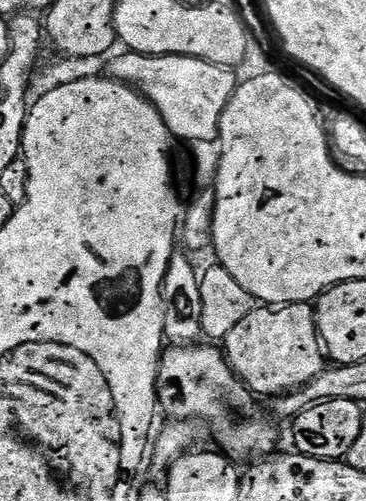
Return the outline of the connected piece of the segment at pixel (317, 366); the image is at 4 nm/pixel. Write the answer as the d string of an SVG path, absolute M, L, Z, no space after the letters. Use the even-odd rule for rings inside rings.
M298 302L288 306L260 305L251 310L233 332L225 339L225 362L239 373L246 389L256 396L271 394L278 396L313 380L313 372L321 373L325 369L325 351L319 341L319 329L315 326L315 307L309 302Z

